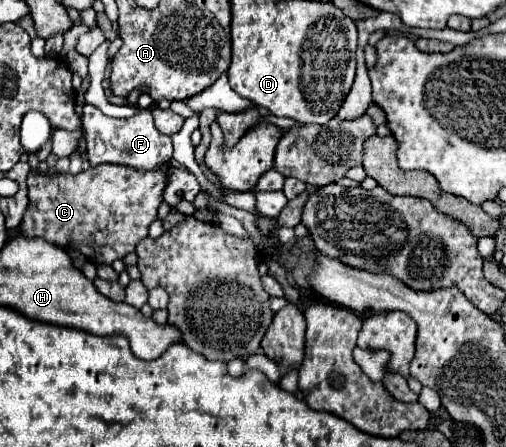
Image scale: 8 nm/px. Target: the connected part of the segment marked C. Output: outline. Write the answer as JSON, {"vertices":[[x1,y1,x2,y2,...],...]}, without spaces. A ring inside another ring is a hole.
{"vertices":[[170,163,160,165,152,171,140,171,126,165,98,165,90,167,78,175,36,175,30,171,28,177,28,199,30,205,20,223,20,231,26,237,42,237,58,247,74,247,82,251,92,263,112,263,132,253,136,245,148,237,148,227,158,219,158,207,162,203,162,193,168,183]]}

